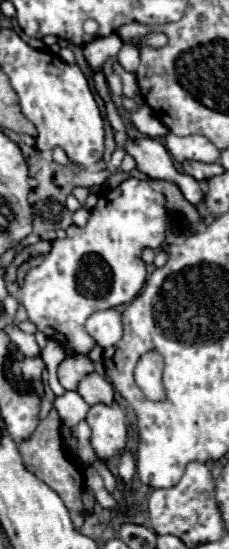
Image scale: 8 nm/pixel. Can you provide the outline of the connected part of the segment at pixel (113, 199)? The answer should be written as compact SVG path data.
M127 178L115 190L109 190L99 196L97 206L91 210L91 218L85 228L77 228L75 224L67 230L67 238L57 238L53 242L51 252L45 256L43 264L33 268L25 276L25 284L21 286L19 300L23 302L29 320L41 330L45 336L59 340L65 350L75 352L81 358L89 356L89 334L85 332L85 320L97 312L115 308L121 304L129 304L145 284L147 268L139 258L143 248L157 250L165 242L165 196L149 184L149 180Z

